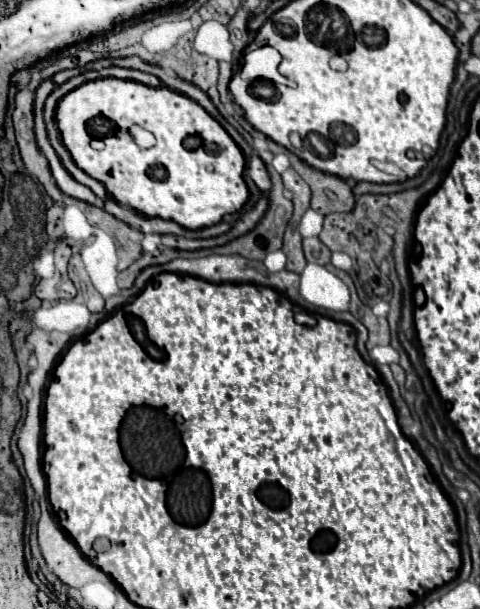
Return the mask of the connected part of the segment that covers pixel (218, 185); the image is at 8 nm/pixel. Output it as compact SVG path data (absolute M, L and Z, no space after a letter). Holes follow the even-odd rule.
M96 79L70 91L56 107L56 121L66 149L72 153L76 165L90 177L104 183L106 191L124 207L132 207L146 217L160 217L176 221L186 229L204 229L222 221L224 215L236 213L248 199L244 183L244 155L234 139L212 119L196 101L168 87L146 87L136 81ZM132 125L148 129L156 137L152 149L140 149L128 133Z

